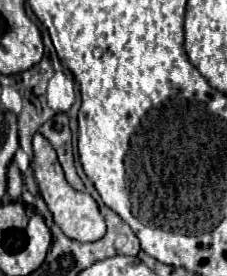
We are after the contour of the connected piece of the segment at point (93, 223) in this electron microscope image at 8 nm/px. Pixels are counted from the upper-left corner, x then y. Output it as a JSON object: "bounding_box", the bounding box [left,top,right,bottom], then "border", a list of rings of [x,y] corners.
{"bounding_box":[32,133,106,243],"border":[[[40,133],[34,135],[32,139],[32,147],[34,147],[34,161],[32,161],[32,167],[34,167],[34,175],[36,175],[36,183],[38,183],[38,189],[40,189],[40,195],[42,199],[46,201],[50,213],[54,215],[54,223],[62,229],[62,233],[74,241],[82,241],[82,243],[92,243],[92,241],[100,241],[106,233],[106,223],[104,223],[104,217],[100,215],[98,211],[98,205],[96,201],[90,197],[90,193],[84,193],[84,191],[78,191],[74,189],[66,177],[64,177],[64,171],[58,163],[58,157],[56,157],[56,151],[54,147],[48,143],[46,137],[42,137]]]}

